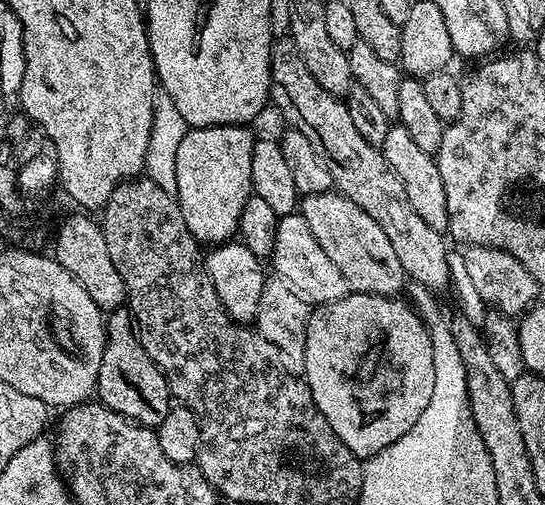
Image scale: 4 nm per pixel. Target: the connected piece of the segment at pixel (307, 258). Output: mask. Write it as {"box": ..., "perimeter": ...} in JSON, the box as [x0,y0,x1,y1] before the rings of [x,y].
{"box":[271,212,350,303],"perimeter":[[[299,212],[279,215],[271,265],[276,269],[273,270],[275,277],[287,280],[309,303],[333,302],[345,298],[350,292],[346,276],[342,276],[342,272],[338,272],[338,264],[334,264],[334,260],[322,252],[318,240],[314,240],[314,232],[310,232],[310,224],[306,224],[303,214]]]}

